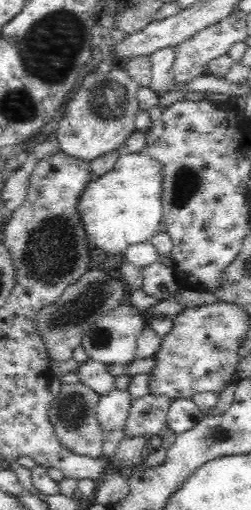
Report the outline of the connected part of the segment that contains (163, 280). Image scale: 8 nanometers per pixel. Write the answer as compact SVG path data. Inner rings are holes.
M157 260L142 268L142 273L144 276L143 291L148 295L165 300L168 298L167 292L179 290L174 266L166 266L165 263Z

